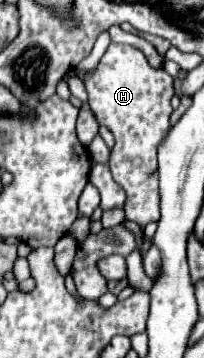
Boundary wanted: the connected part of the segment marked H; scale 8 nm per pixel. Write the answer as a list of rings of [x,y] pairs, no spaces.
[[[110,44],[98,66],[86,74],[76,76],[84,82],[88,104],[98,120],[114,134],[114,148],[110,156],[110,172],[126,192],[126,220],[140,226],[160,220],[160,194],[158,189],[158,146],[170,130],[170,100],[174,92],[174,78],[164,70],[152,68],[146,56],[126,44]]]

